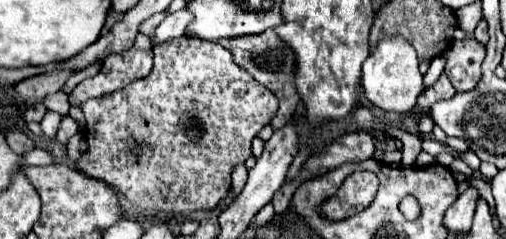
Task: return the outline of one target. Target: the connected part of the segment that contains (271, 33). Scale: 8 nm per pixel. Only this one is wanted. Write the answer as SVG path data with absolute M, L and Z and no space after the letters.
M267 30L263 34L257 36L239 36L239 38L225 38L225 40L217 40L221 46L225 46L231 54L237 66L241 66L243 70L249 72L249 76L253 76L259 84L267 86L277 98L279 98L279 112L273 118L273 130L283 128L291 116L297 110L297 104L301 100L301 94L295 88L295 52L291 50L291 46L287 46L277 34L275 30Z

